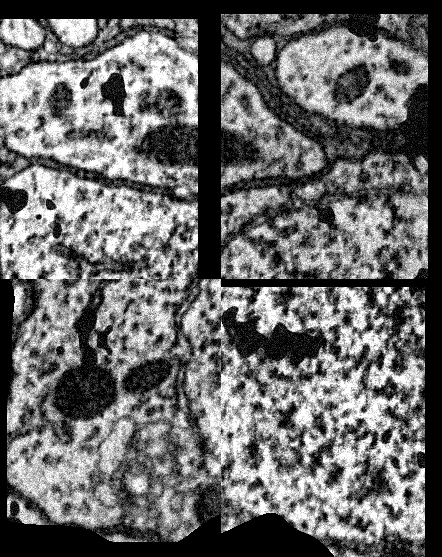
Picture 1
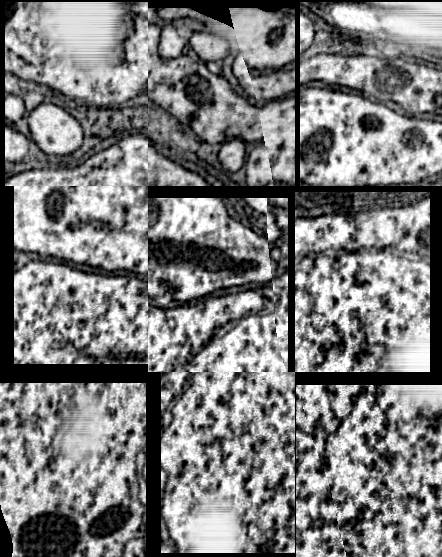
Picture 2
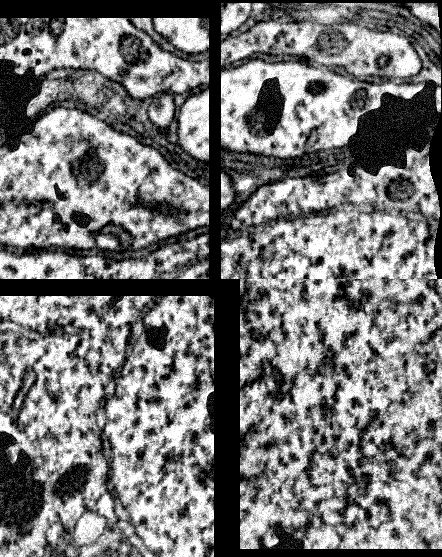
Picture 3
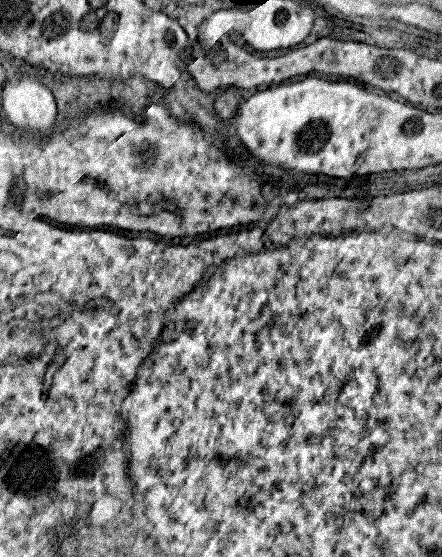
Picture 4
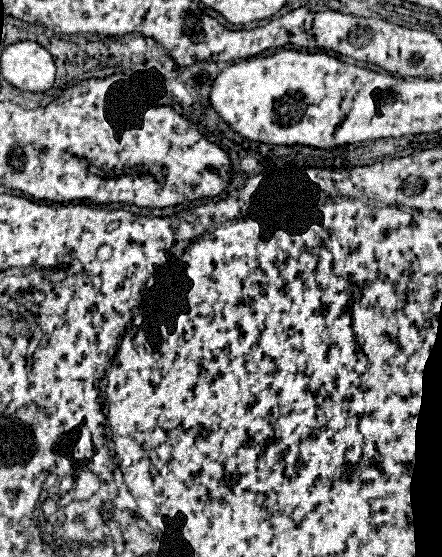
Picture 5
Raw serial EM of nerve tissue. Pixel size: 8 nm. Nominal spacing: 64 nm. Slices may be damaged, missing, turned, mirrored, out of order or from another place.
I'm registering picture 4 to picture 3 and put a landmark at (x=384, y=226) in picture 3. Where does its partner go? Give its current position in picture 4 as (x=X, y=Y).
(x=424, y=255)

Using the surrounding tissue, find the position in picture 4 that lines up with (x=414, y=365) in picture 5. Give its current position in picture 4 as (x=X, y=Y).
(x=431, y=397)

